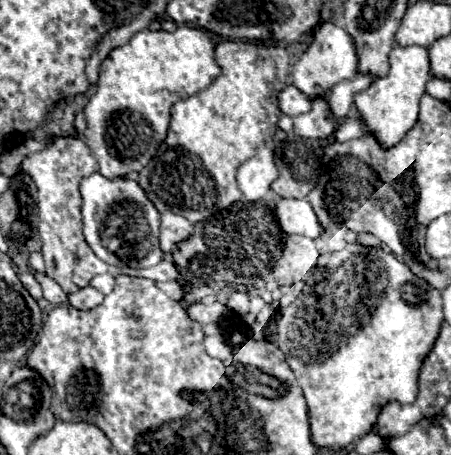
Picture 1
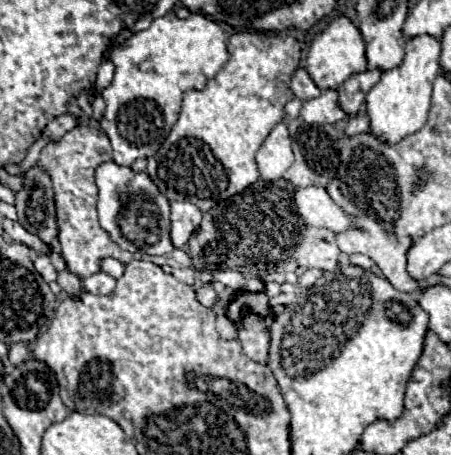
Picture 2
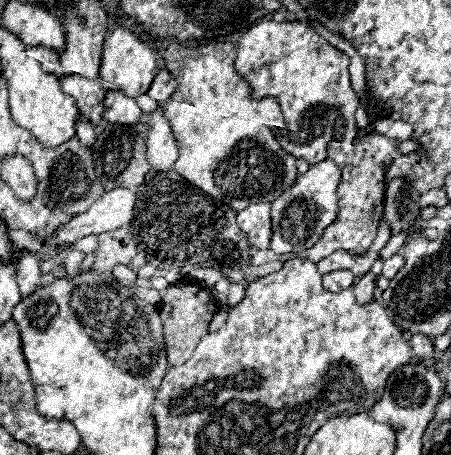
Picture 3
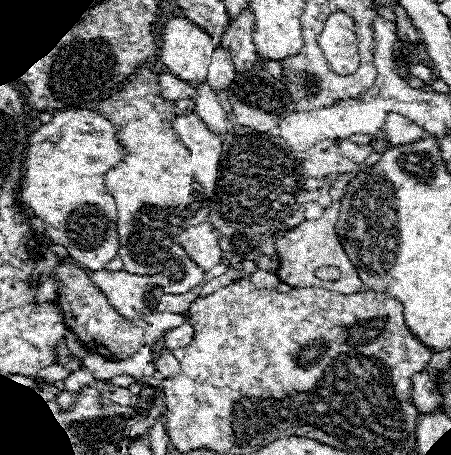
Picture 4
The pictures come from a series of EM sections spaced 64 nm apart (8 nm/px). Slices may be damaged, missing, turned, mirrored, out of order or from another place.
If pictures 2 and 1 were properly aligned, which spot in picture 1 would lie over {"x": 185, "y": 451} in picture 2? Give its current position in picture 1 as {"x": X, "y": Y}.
{"x": 198, "y": 436}

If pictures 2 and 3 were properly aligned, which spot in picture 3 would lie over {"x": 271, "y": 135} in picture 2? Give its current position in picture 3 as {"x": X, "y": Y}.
{"x": 167, "y": 132}

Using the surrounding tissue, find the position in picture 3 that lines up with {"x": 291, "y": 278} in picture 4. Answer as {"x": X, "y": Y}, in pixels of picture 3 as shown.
{"x": 214, "y": 314}

